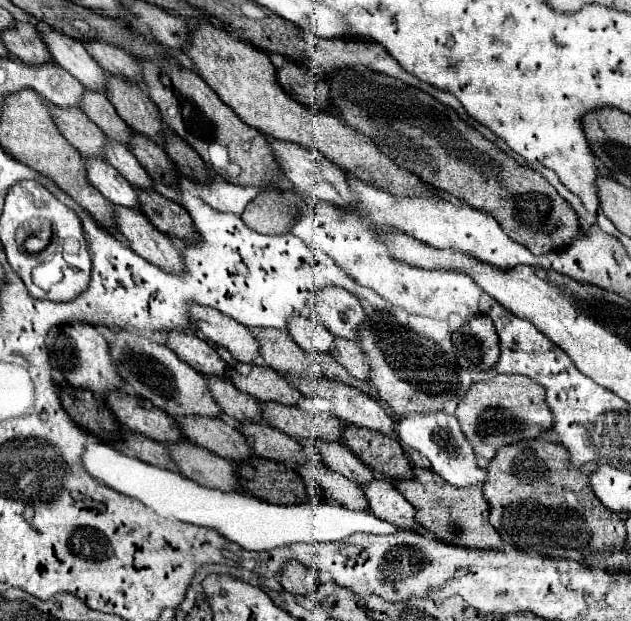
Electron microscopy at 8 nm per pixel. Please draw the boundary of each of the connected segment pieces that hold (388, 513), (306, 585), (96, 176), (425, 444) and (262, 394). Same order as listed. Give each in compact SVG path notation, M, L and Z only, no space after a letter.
M375 478L373 482L363 486L363 492L369 500L369 510L377 518L387 520L401 530L415 530L415 508L405 500L405 496L395 488L393 482Z
M287 562L279 580L291 594L311 594L319 588L319 574L299 562Z
M85 160L85 166L89 172L89 182L109 202L127 206L133 210L141 210L137 192L133 190L131 184L127 184L127 180L123 180L123 176L119 176L119 172L115 168L111 168L111 164L107 164L105 160Z
M431 412L431 414L411 414L399 420L397 426L399 440L407 444L409 448L419 450L429 462L431 470L443 476L445 482L449 482L455 488L471 488L471 486L483 486L487 482L487 470L483 470L477 464L477 456L467 442L465 434L459 428L459 422L455 416L447 412Z
M231 364L227 378L235 384L235 388L261 402L295 406L303 398L295 386L291 386L283 376L279 376L275 370L267 366Z

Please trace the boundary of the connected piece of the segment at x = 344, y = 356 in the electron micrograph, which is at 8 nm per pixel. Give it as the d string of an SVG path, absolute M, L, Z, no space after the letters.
M335 338L335 352L331 354L343 368L347 368L357 380L369 382L369 364L365 360L363 350L355 342L347 342L343 338Z

